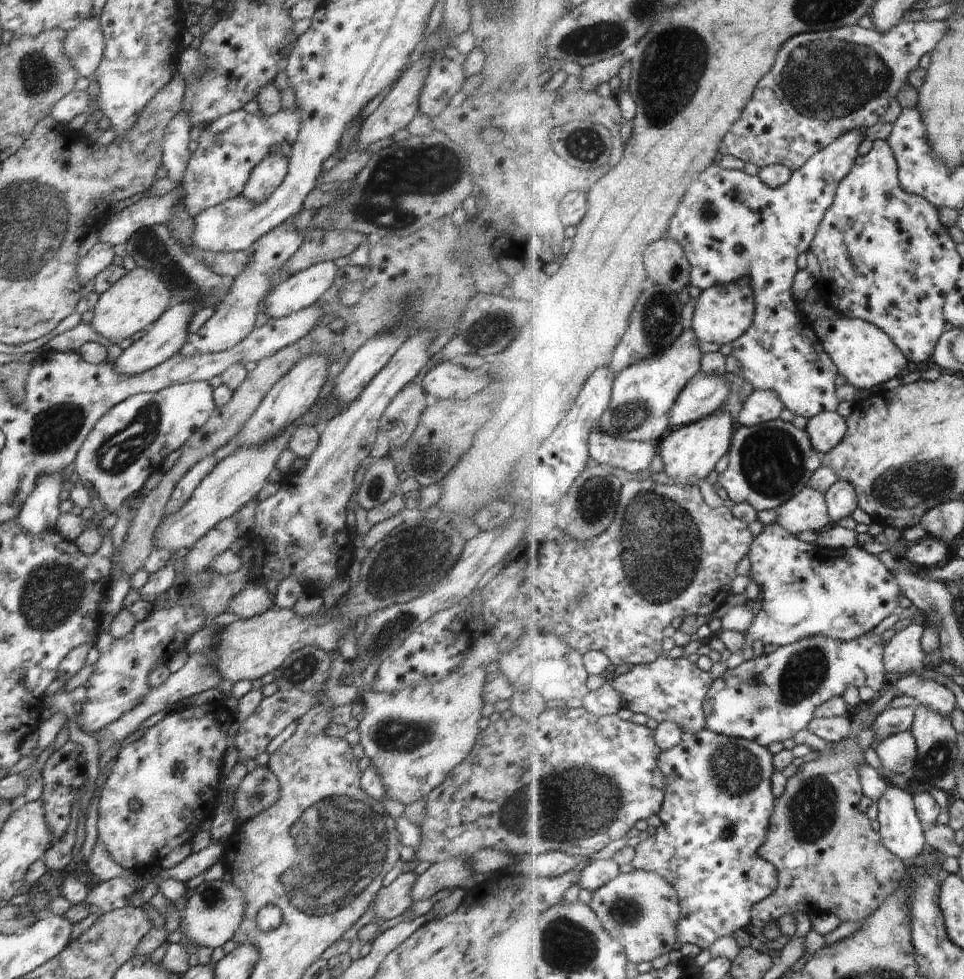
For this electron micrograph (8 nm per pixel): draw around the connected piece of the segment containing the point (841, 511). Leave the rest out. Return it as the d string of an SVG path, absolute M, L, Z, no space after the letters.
M840 479L826 492L833 524L840 522L846 516L853 516L859 507L859 494L856 485L849 480Z

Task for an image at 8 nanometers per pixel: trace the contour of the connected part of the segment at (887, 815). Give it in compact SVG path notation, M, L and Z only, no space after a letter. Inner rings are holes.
M890 784L886 794L879 800L879 830L886 846L897 854L903 861L906 861L908 867L912 866L915 858L921 852L928 848L926 844L926 830L922 825L923 820L917 811L916 795L912 794L896 785Z

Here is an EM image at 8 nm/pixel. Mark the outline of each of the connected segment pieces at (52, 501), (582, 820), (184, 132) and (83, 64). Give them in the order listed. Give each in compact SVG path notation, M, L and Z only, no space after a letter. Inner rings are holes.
M64 470L37 478L36 486L18 516L22 529L33 535L55 530L55 522L60 514L58 506L61 500L58 496L64 480Z
M552 704L540 718L521 718L514 714L501 713L485 730L478 733L474 748L470 754L450 774L447 774L433 791L427 794L427 805L423 821L418 827L421 834L419 849L415 851L415 859L428 861L430 864L439 863L451 858L470 858L482 849L504 851L515 859L525 855L541 855L552 851L566 851L580 858L589 858L592 854L604 850L608 844L626 838L628 832L642 819L650 818L662 812L667 799L667 778L659 765L659 756L663 751L657 743L657 732L646 725L639 725L632 721L625 721L618 715L596 716L585 706L579 709L568 709L562 704Z
M182 108L166 127L161 164L167 170L167 177L175 183L180 183L184 178L191 157L188 150L191 129L192 126Z
M90 16L67 33L69 35L63 45L65 53L79 76L91 79L103 59L105 49L100 22Z

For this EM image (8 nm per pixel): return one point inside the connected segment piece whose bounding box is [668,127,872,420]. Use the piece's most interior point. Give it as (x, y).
(734, 227)

